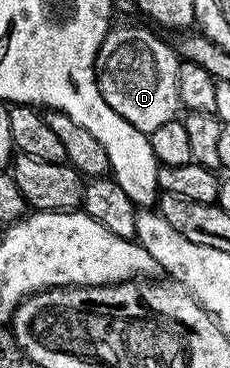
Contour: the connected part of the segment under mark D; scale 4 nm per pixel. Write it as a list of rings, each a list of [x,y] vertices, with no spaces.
[[[119,27],[108,31],[95,58],[95,80],[109,109],[121,113],[129,125],[149,133],[180,114],[177,73],[181,62],[176,48],[143,27]]]

